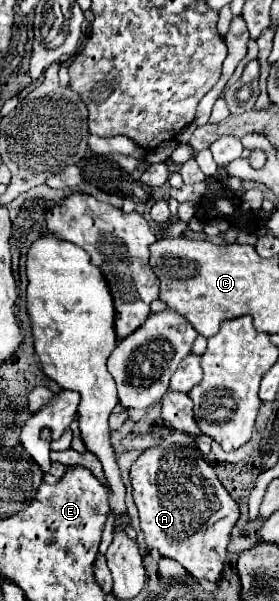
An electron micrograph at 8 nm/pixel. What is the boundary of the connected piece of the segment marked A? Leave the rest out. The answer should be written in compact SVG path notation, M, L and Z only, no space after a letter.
M154 425L154 431L160 437L158 445L146 449L130 469L130 483L134 489L134 501L138 507L140 525L146 535L146 547L156 549L164 557L176 559L192 577L216 583L222 577L226 565L230 533L240 517L238 505L218 481L212 465L204 461L200 449L196 447L196 439L192 435L176 431L166 425Z

